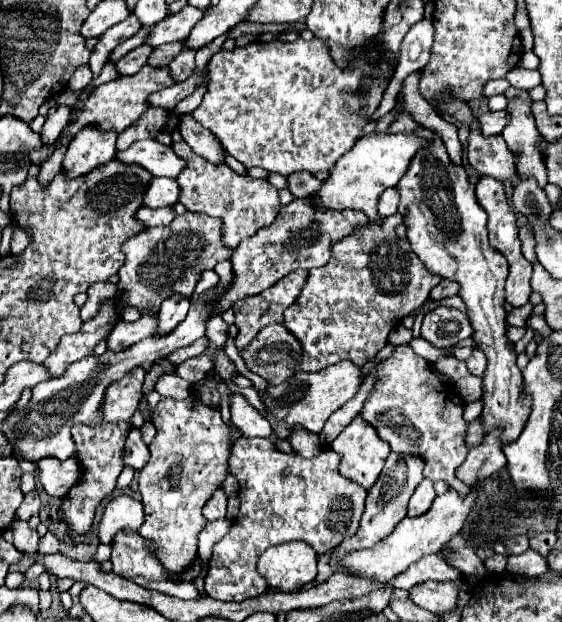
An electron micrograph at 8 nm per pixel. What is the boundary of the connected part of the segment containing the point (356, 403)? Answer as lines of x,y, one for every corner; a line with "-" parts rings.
372,371
372,373
368,375
368,379
364,381
364,385
358,389
358,393
356,393
344,407
340,407
338,411
334,411
334,413
328,417
328,421
326,421
326,425
324,425
324,429
322,429
322,433
320,433
320,443
322,443
322,445
330,445
332,439
336,439
338,433
360,413
360,409
362,409
362,405
364,405
364,401
366,401
366,393
372,389
374,375
376,375
376,371

